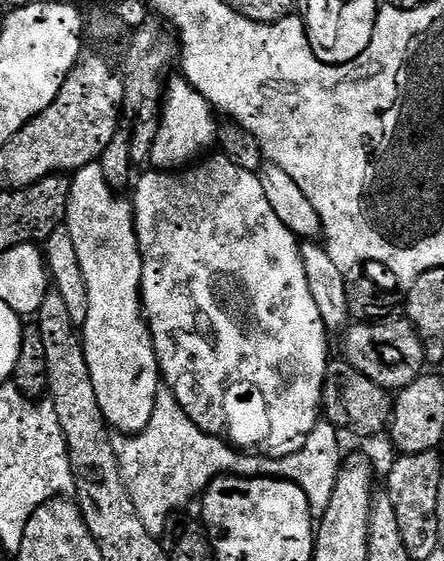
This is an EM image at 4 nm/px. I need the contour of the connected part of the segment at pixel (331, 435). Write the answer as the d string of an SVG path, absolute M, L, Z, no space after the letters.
M161 391L154 403L154 415L142 432L124 435L115 442L118 463L126 491L142 519L146 531L156 538L163 538L169 517L183 505L199 498L215 477L275 477L277 481L293 481L306 495L313 518L323 517L330 507L336 480L340 474L342 452L341 434L329 423L317 425L316 430L294 455L285 457L259 457L246 453L220 437L202 431L189 419L174 395Z

